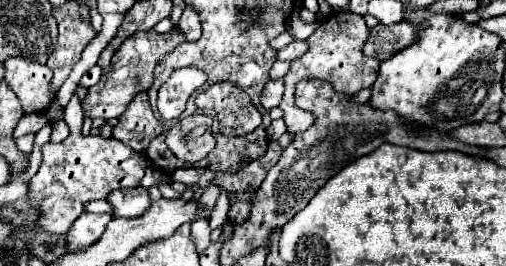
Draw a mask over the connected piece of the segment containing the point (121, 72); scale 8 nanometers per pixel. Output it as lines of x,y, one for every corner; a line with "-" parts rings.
175,27
169,33
155,33
151,31
141,31
131,35
127,41
123,41
123,45
117,49
117,53
111,59
109,69
103,71
103,77
97,85
93,85
89,89
87,99
83,101
83,111
85,115
95,117
103,117
105,121
111,117
121,117
121,113
125,113
125,109
129,107
129,101
133,101
133,97
137,93
149,91
149,87
153,85
153,69
157,65
157,57
163,57
165,53
171,53
179,43
185,41
185,35

